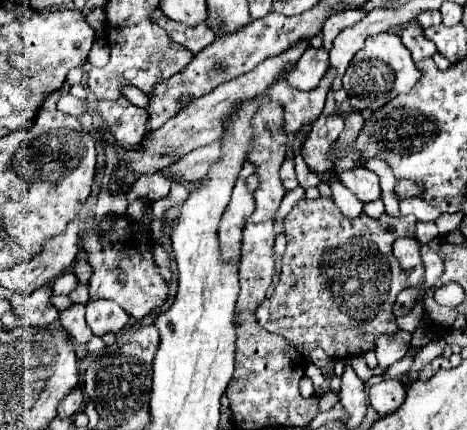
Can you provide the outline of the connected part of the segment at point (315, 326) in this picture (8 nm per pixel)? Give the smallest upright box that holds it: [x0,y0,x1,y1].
[257,198,417,360]

